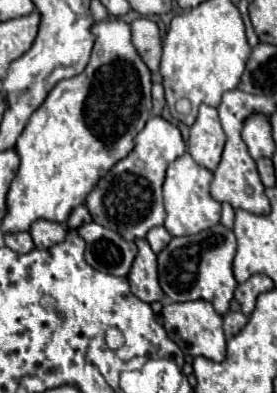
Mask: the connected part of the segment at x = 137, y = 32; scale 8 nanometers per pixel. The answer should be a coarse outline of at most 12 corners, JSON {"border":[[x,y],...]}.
{"border":[[147,17],[131,23],[131,41],[155,75],[161,61],[161,35]]}

